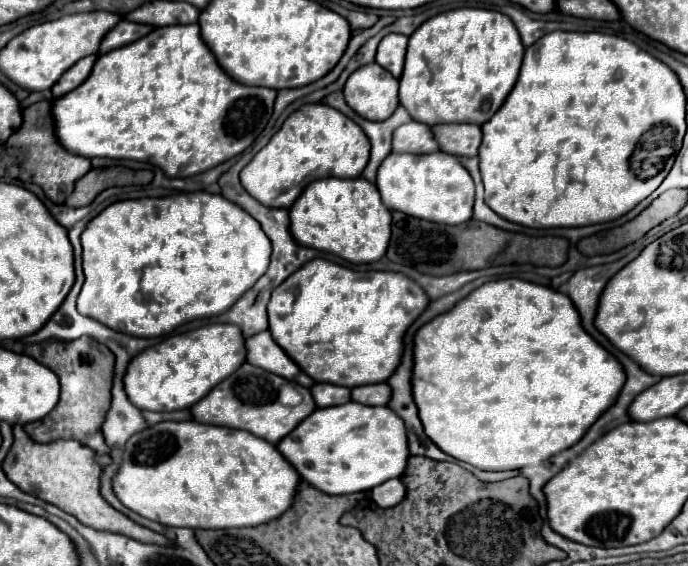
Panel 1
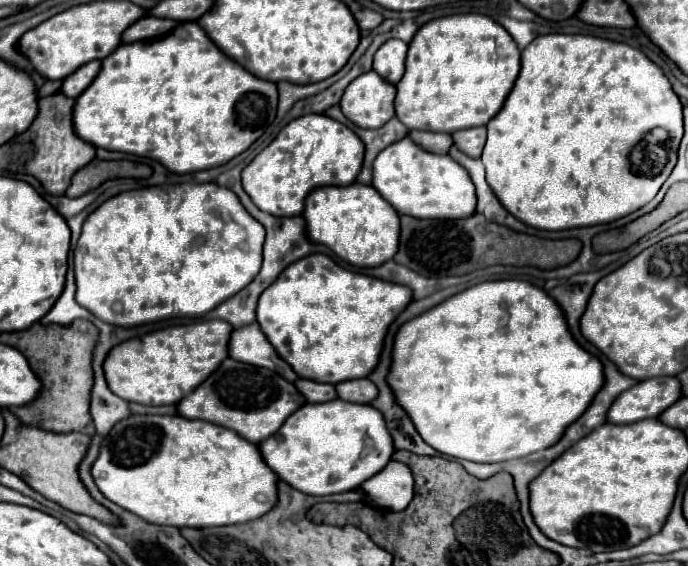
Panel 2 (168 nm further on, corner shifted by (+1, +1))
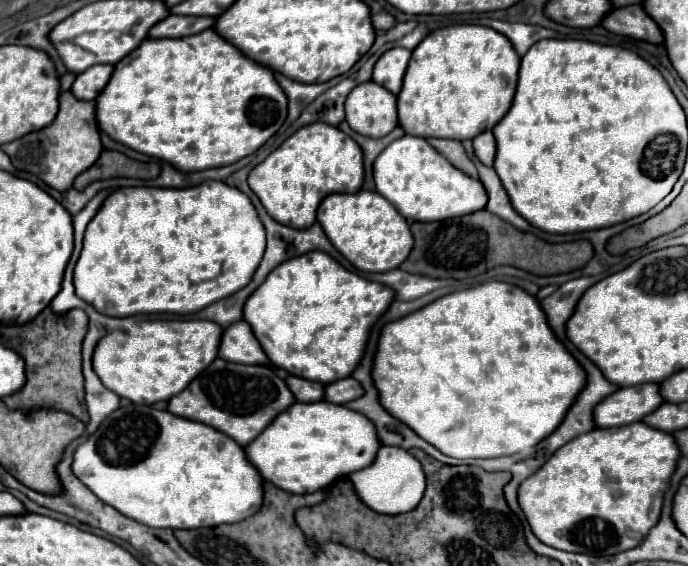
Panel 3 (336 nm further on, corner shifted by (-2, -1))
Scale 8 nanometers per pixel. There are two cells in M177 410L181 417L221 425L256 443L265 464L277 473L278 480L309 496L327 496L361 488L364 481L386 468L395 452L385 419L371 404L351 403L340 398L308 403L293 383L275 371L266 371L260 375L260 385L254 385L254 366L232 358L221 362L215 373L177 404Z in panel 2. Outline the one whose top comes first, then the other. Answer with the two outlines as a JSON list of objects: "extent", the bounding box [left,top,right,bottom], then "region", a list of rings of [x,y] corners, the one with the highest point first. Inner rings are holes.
[{"extent":[177,358,305,444],"region":[[[227,358],[215,373],[177,404],[177,410],[181,417],[221,425],[236,431],[244,439],[259,444],[276,433],[276,430],[280,430],[286,419],[305,403],[304,395],[295,385],[275,371],[266,371],[264,375],[260,375],[260,385],[254,385],[254,366]]]},{"extent":[257,398,395,496],"region":[[[340,398],[324,403],[306,402],[257,448],[268,468],[277,473],[278,480],[309,496],[361,488],[364,481],[386,468],[395,452],[385,419],[376,408]]]}]

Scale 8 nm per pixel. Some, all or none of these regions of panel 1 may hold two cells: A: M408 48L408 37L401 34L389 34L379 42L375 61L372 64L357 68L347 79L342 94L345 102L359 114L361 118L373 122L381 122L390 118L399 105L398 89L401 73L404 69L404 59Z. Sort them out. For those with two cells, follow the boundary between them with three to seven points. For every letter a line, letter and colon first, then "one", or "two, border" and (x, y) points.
A: two, border (374, 62), (384, 67), (397, 79)

